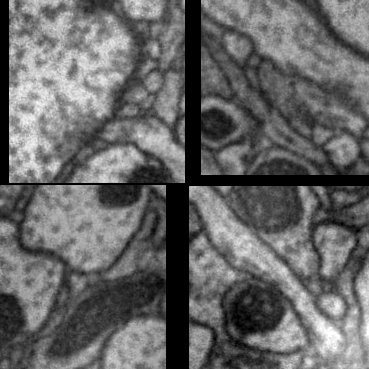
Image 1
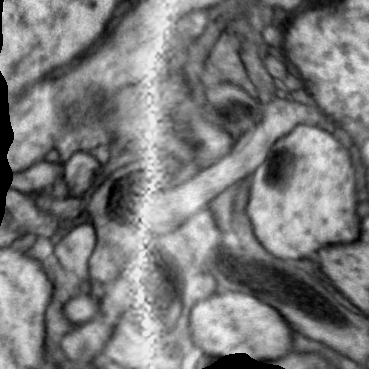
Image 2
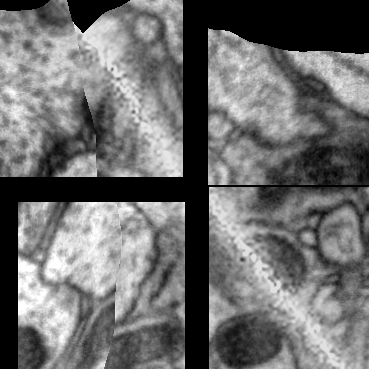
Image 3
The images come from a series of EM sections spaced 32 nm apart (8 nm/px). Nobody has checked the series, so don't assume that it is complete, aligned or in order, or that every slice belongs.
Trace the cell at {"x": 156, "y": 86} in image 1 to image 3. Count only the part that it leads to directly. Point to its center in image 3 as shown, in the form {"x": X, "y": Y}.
{"x": 121, "y": 121}

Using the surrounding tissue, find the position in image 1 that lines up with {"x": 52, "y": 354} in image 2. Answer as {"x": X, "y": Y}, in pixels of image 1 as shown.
{"x": 351, "y": 352}

